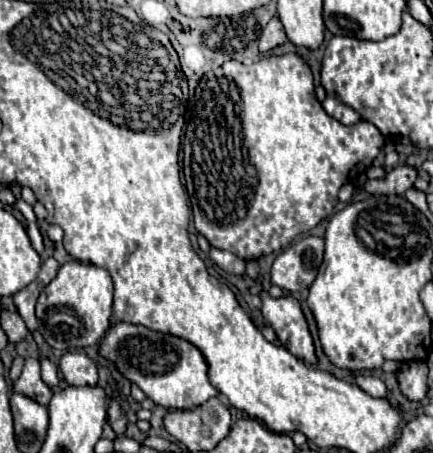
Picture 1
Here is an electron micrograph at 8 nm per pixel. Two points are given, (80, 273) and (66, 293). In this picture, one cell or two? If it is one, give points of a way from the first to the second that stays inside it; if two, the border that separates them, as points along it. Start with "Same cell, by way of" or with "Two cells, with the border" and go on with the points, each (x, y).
Same cell, by way of (77, 285)

